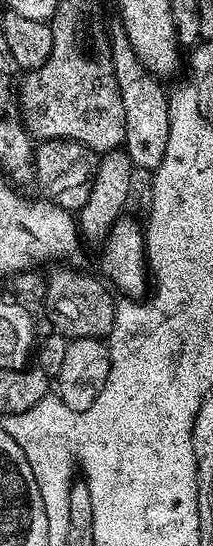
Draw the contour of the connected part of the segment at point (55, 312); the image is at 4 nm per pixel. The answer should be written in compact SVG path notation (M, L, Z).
M56 265L44 281L46 307L52 327L69 339L107 338L113 329L116 315L116 299L94 277L82 275L66 265Z

